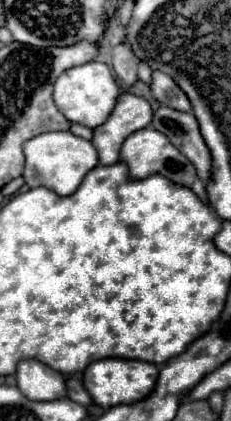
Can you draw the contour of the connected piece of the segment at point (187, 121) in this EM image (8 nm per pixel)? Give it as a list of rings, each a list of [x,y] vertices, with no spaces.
[[[159,107],[153,113],[151,123],[159,133],[163,133],[197,169],[197,175],[203,183],[209,183],[213,177],[213,159],[211,151],[199,131],[199,123],[193,113],[181,113],[171,107]]]

